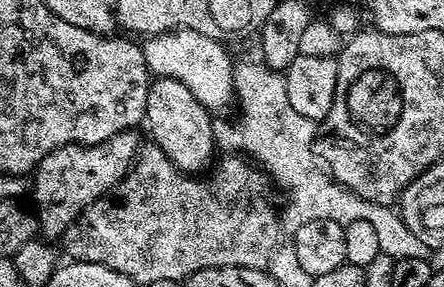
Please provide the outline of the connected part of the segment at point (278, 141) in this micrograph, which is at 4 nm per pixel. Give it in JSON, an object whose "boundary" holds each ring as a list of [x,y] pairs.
{"boundary":[[[264,62],[240,63],[233,68],[233,93],[235,96],[235,108],[237,107],[237,123],[218,122],[213,128],[213,141],[218,148],[230,147],[230,152],[240,152],[242,156],[256,161],[271,176],[272,182],[278,188],[291,193],[289,199],[291,207],[289,209],[290,224],[306,223],[307,221],[323,221],[330,219],[339,224],[351,223],[353,221],[367,221],[375,215],[381,215],[387,211],[386,204],[372,203],[366,199],[360,199],[358,195],[348,191],[347,188],[337,182],[332,175],[324,170],[313,171],[319,167],[315,158],[315,140],[319,134],[319,127],[314,120],[307,117],[299,117],[295,109],[291,106],[291,101],[287,97],[287,85],[282,72],[272,71],[266,67]]]}

